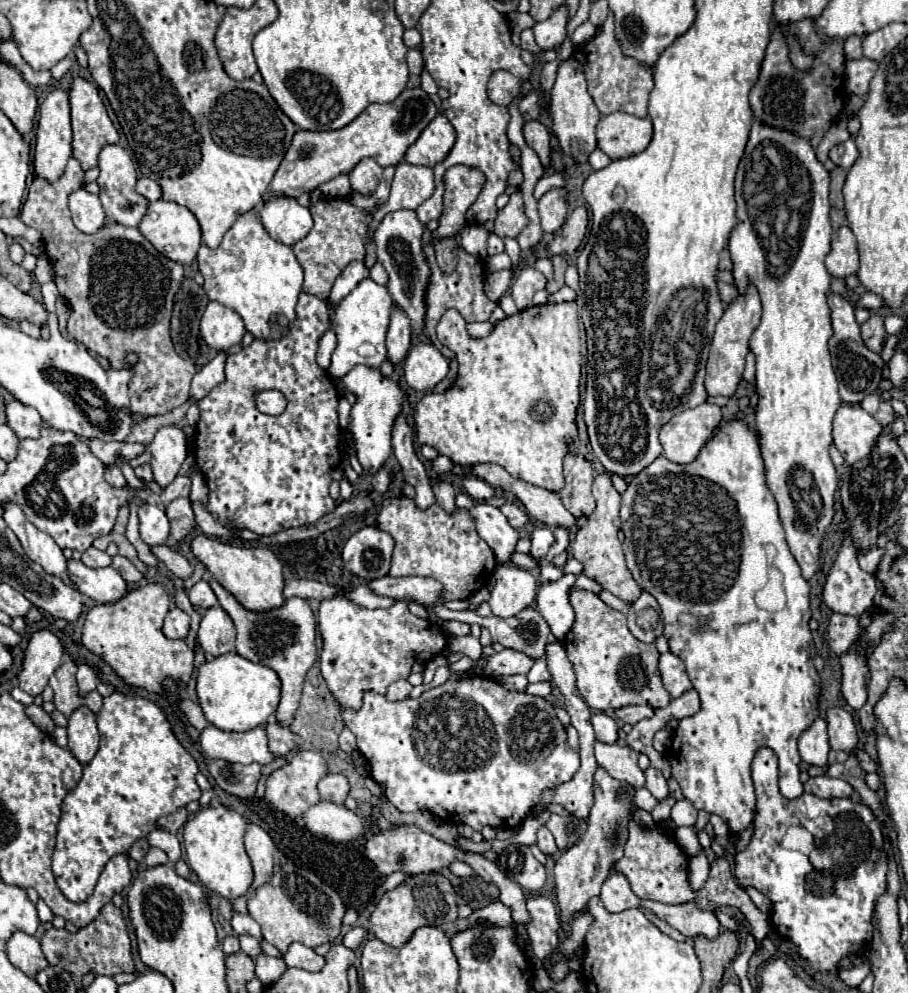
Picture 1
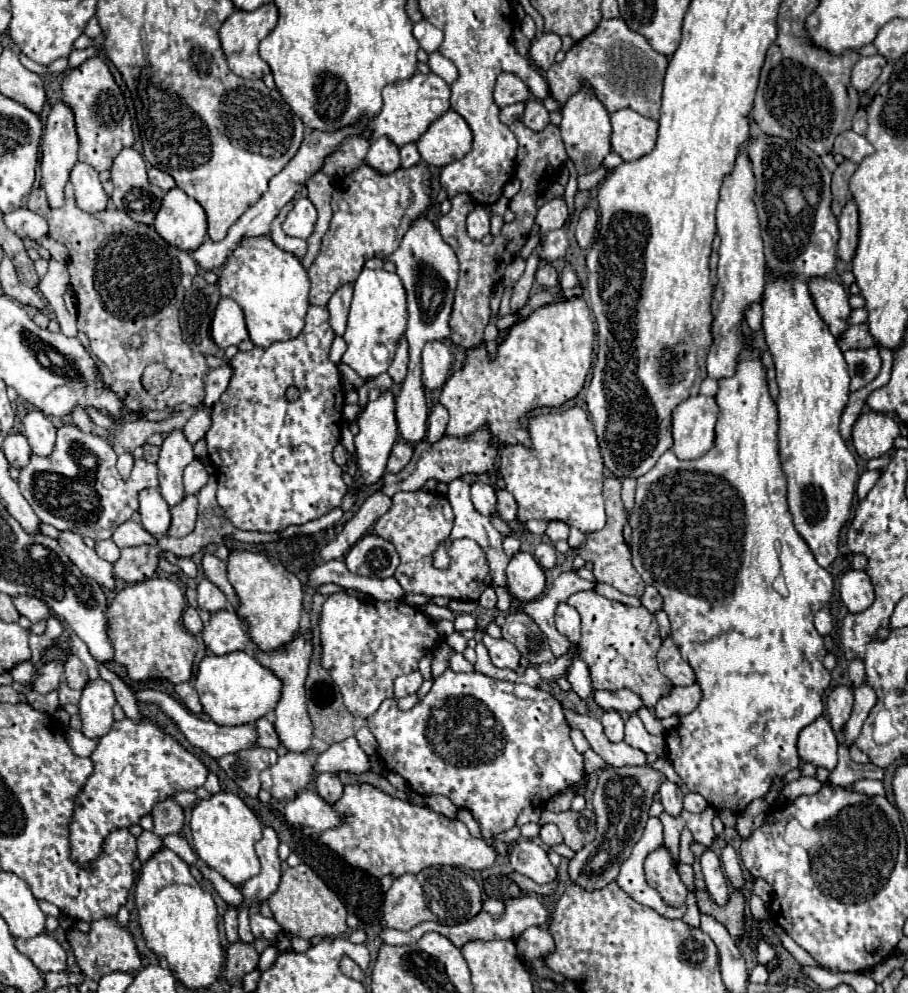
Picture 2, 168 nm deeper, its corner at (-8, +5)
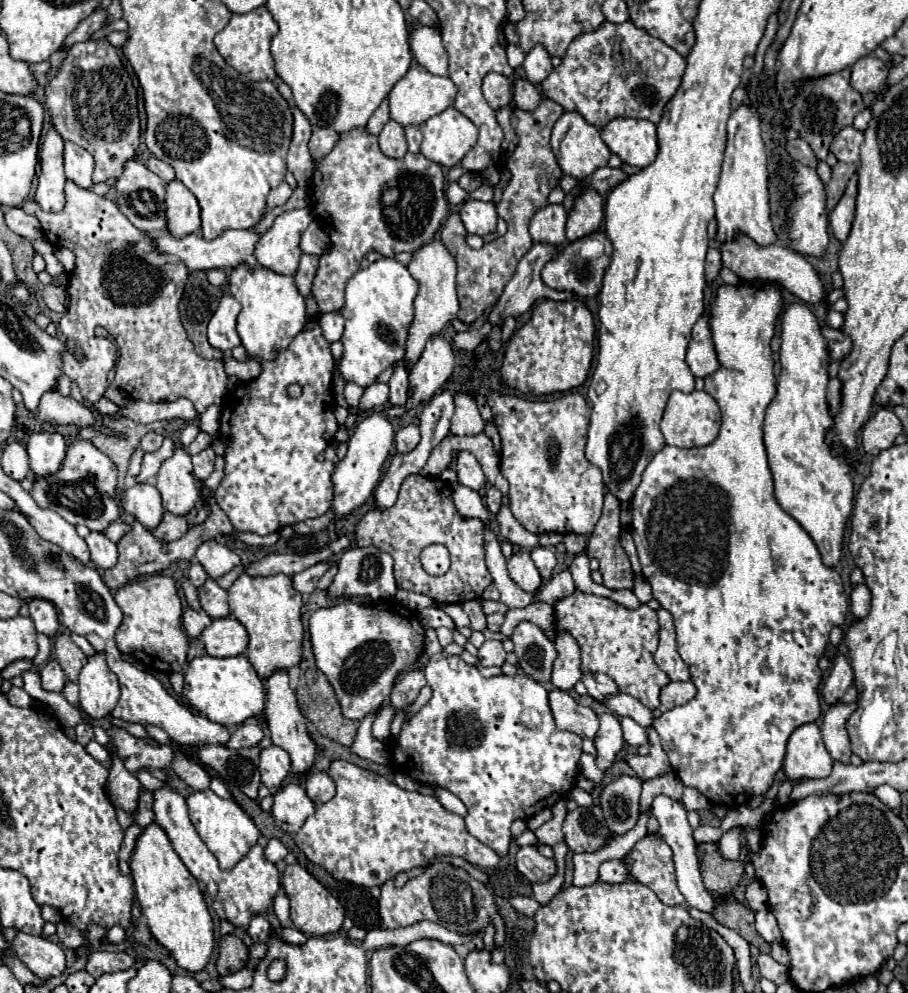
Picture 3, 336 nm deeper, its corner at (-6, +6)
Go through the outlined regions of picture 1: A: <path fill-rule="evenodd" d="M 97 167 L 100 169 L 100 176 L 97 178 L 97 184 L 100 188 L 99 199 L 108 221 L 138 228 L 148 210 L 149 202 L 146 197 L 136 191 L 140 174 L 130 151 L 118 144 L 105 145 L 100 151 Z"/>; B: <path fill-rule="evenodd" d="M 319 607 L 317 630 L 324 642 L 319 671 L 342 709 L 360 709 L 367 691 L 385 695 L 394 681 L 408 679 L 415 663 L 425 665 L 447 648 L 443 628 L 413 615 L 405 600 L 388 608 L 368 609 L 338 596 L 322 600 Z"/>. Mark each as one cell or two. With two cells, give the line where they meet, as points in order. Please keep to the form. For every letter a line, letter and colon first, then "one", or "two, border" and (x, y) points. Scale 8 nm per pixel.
A: one
B: one

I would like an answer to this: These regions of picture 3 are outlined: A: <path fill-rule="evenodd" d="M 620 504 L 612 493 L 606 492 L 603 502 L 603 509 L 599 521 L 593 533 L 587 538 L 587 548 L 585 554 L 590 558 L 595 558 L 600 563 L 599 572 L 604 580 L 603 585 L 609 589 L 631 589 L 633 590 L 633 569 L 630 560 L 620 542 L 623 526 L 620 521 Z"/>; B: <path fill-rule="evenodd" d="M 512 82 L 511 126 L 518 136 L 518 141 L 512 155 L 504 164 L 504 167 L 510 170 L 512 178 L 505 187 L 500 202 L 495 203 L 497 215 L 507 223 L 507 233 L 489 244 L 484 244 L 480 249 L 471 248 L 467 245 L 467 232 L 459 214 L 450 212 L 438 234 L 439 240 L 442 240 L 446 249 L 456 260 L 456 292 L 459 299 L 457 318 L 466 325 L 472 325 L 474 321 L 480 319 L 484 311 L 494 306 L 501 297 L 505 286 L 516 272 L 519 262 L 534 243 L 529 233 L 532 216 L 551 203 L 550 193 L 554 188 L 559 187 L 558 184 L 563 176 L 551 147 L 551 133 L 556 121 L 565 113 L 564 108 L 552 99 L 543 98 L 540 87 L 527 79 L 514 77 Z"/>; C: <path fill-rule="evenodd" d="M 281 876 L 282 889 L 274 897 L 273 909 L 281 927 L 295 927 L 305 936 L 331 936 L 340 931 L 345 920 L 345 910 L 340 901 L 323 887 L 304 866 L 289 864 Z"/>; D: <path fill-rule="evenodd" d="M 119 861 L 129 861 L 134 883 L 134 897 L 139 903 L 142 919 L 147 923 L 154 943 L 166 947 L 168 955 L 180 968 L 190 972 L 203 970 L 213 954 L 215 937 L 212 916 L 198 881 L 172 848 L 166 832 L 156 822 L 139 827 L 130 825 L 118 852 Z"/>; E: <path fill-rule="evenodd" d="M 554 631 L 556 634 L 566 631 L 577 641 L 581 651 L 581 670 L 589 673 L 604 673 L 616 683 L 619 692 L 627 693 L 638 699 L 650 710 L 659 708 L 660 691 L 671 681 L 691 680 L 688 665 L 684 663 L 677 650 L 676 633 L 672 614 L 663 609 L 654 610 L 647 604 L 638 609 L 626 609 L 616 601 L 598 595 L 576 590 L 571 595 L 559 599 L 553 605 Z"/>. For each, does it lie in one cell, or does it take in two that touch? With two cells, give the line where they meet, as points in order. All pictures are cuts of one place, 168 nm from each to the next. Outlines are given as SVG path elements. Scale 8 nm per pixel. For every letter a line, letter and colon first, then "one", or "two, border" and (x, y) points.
A: one
B: two, border (542, 97), (531, 110), (526, 110), (513, 104)
C: two, border (282, 889), (289, 901), (288, 914), (293, 925)
D: two, border (142, 827), (135, 838), (129, 860)
E: two, border (657, 610), (658, 643), (653, 653), (653, 658), (655, 663), (671, 679)

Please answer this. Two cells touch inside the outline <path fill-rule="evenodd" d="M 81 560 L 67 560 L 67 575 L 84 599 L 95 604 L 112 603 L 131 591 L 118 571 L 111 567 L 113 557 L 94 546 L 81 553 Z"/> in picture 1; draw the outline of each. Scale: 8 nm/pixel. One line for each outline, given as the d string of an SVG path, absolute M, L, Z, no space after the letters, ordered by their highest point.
M94 546L81 553L81 561L94 569L111 566L113 557L110 557L105 550L96 549Z
M76 559L67 560L67 575L84 599L95 604L112 603L131 591L118 571L111 566L94 569Z

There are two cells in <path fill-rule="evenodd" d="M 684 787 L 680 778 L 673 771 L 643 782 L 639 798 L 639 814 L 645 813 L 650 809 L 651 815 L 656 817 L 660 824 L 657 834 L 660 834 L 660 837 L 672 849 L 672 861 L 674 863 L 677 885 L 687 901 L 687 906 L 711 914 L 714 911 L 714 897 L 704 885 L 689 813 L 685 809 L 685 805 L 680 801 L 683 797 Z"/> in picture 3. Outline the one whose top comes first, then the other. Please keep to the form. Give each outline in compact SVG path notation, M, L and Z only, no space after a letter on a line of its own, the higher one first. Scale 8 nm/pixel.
M673 771L643 782L639 798L639 814L645 813L651 808L657 795L664 795L680 801L683 797L684 787L680 778Z
M657 795L654 798L654 802L652 802L650 810L651 815L656 817L660 824L657 834L660 834L660 837L672 849L672 861L674 863L677 885L687 901L687 906L699 909L701 912L713 913L714 897L707 891L701 876L697 856L697 844L693 836L693 828L685 805L679 800L674 800L664 795Z

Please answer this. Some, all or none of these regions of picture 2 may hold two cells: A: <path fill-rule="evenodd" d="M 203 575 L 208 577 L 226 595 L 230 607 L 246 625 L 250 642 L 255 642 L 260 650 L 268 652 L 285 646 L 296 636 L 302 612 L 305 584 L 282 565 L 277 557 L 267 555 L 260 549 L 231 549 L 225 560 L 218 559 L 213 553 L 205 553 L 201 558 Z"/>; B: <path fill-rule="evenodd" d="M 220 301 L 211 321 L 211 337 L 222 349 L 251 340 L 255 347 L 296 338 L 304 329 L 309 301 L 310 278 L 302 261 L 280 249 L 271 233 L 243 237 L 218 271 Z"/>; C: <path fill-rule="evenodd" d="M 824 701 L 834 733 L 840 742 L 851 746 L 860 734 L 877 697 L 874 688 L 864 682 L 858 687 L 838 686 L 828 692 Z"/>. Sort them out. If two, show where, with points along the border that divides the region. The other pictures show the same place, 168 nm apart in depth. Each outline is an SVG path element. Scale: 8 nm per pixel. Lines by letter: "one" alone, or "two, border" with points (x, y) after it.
A: two, border (225, 560), (226, 577), (238, 598), (239, 605), (237, 611)
B: two, border (221, 297), (230, 297), (243, 311), (249, 338)
C: two, border (852, 687), (852, 707), (840, 737)

